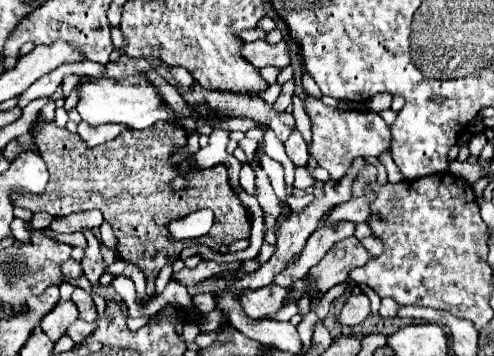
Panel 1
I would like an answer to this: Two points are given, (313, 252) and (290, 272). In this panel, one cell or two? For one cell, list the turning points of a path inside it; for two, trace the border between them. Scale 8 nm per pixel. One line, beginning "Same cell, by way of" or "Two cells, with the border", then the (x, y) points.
Same cell, by way of (303, 265)

